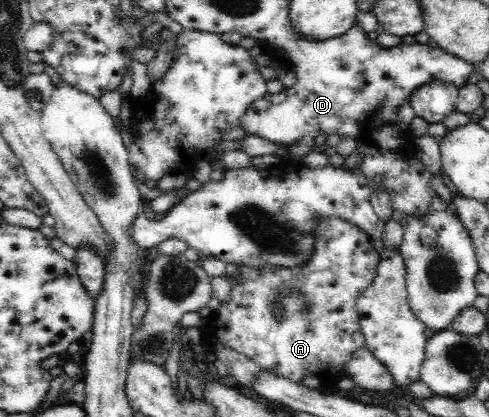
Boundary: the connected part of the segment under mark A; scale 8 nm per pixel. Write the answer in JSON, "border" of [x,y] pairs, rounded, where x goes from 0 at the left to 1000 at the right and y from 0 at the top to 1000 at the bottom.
{"border":[[[697,518],[658,523],[638,559],[642,604],[634,624],[613,638],[507,638],[501,628],[468,635],[468,717],[454,722],[429,758],[413,760],[409,820],[427,844],[479,839],[499,849],[540,892],[564,897],[611,926],[654,940],[687,938],[689,918],[712,904],[708,878],[724,859],[728,842],[753,839],[738,794],[728,727],[769,662],[777,612],[748,556]]]}

